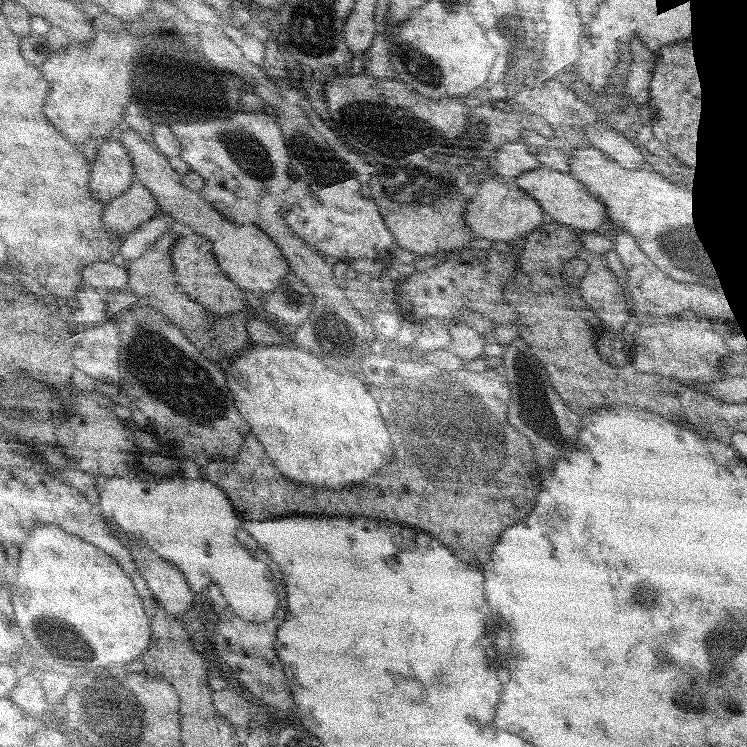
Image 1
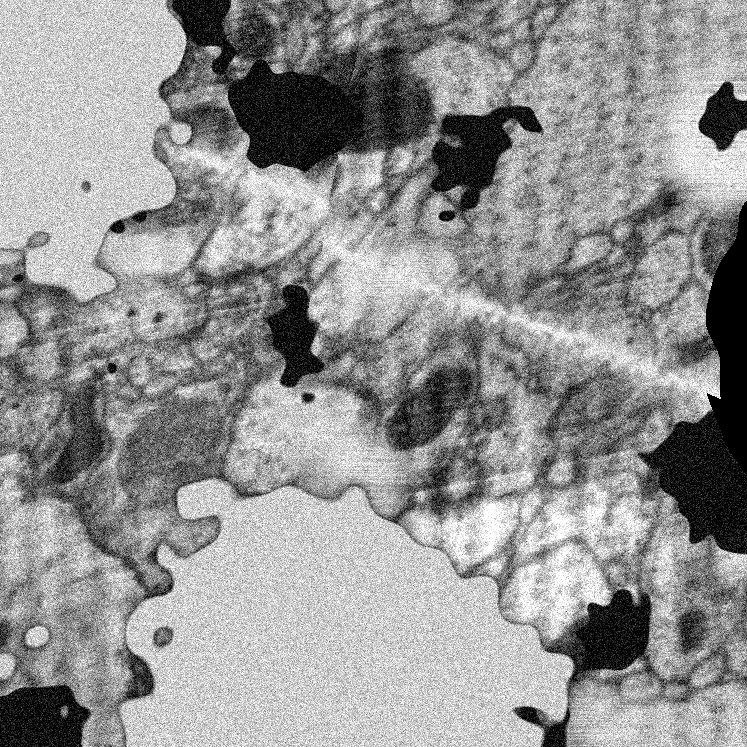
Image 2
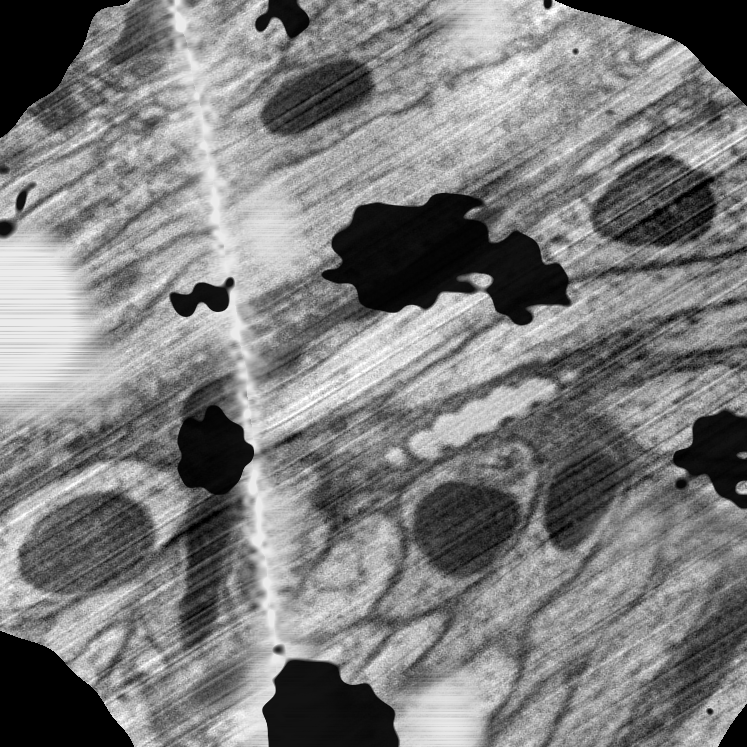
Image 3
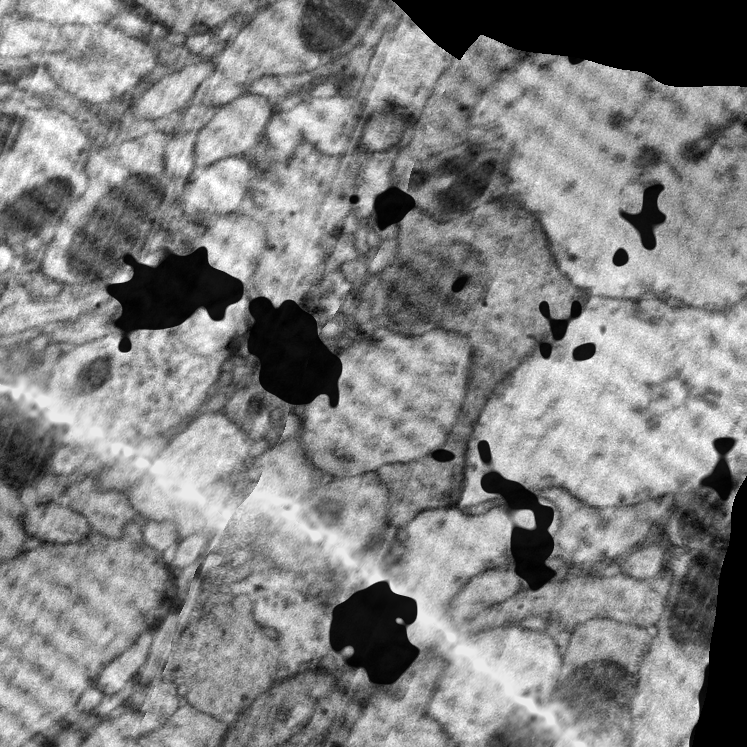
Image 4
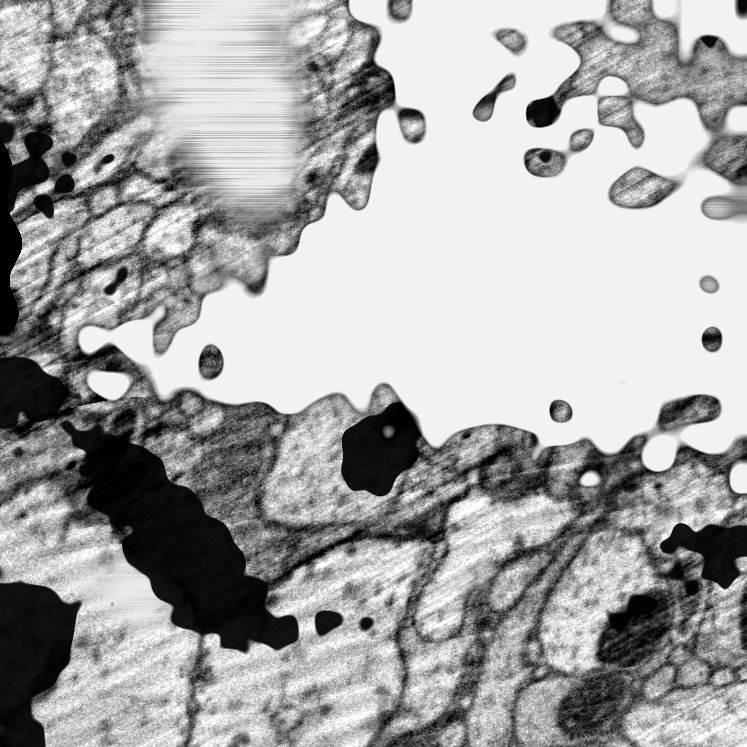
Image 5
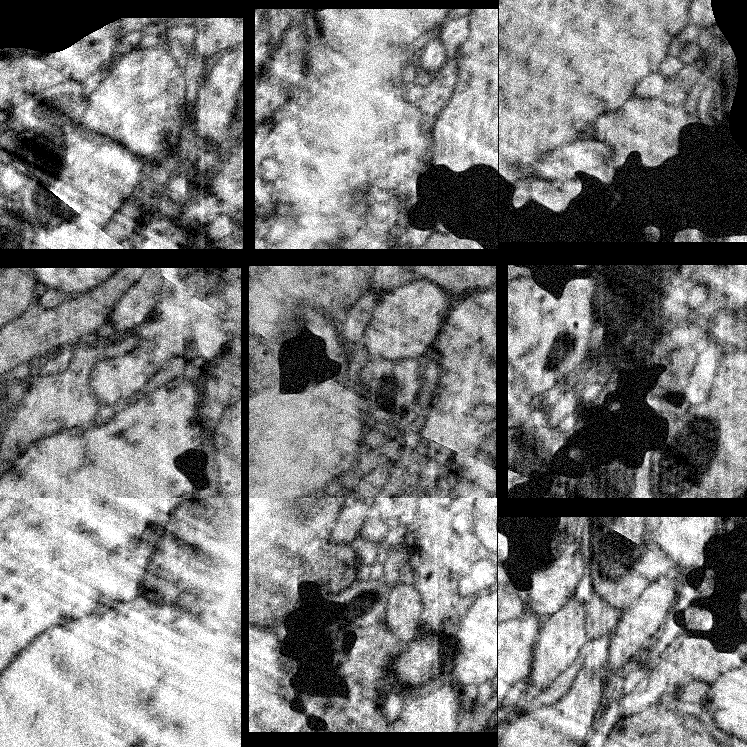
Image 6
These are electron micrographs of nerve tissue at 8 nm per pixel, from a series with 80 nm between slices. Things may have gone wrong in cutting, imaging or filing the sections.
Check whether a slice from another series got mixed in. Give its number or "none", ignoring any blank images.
3

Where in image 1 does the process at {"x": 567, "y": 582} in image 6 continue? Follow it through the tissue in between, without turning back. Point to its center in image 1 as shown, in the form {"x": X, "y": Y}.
{"x": 497, "y": 213}

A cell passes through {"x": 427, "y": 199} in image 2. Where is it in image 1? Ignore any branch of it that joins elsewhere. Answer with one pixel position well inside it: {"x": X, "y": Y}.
{"x": 130, "y": 212}

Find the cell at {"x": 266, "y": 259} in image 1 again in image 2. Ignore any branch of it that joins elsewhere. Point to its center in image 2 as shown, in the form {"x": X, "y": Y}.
{"x": 338, "y": 302}

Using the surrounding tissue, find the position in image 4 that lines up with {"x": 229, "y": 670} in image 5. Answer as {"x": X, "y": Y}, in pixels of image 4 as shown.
{"x": 630, "y": 330}

